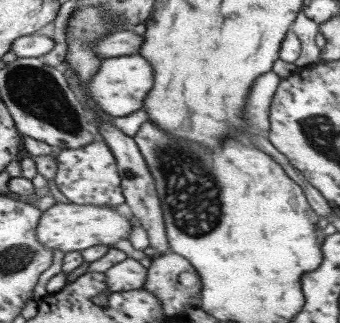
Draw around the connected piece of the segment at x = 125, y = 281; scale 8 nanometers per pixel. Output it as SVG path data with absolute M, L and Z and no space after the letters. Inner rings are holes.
M127 257L104 274L107 288L111 292L129 292L143 289L145 279L147 279L147 268L137 260Z

